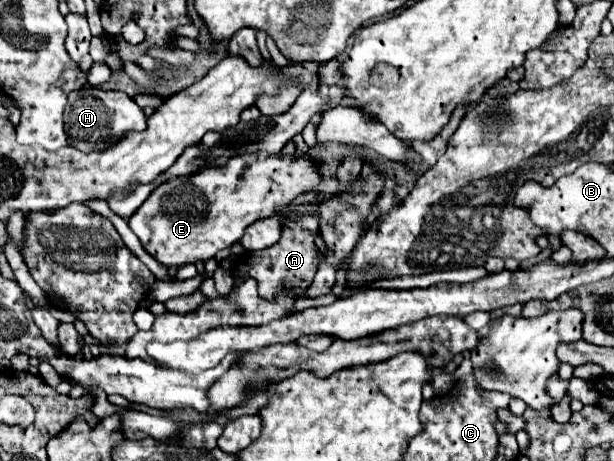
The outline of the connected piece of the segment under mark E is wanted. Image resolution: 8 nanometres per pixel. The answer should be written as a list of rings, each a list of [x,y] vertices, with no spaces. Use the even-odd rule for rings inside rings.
[[[236,155],[224,167],[198,169],[194,179],[176,177],[158,185],[128,219],[128,225],[156,261],[166,267],[180,267],[198,259],[206,261],[220,249],[232,247],[248,225],[274,215],[278,207],[288,207],[320,181],[320,161],[310,155]]]

